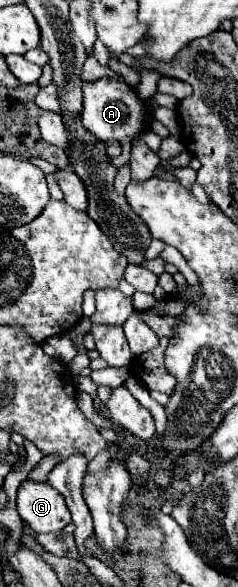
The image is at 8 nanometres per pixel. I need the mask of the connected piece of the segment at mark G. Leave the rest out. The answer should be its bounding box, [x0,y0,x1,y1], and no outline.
[17,483,71,533]

